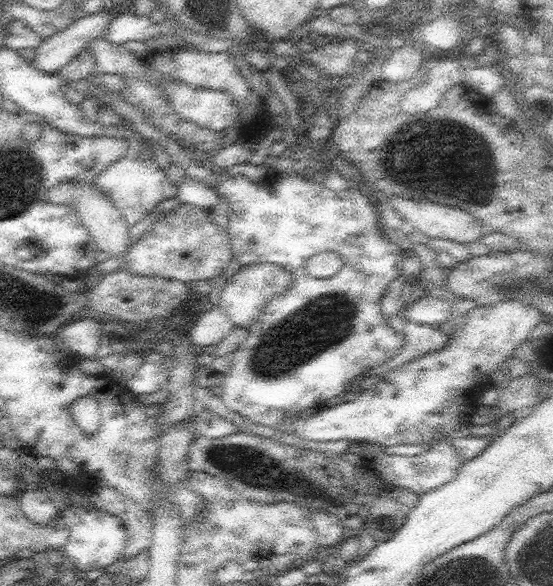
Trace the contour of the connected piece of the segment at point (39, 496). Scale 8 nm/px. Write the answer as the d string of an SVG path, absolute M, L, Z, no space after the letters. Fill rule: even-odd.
M21 490L18 492L19 505L27 518L35 524L49 524L59 515L59 510L49 498L49 492L42 490Z

